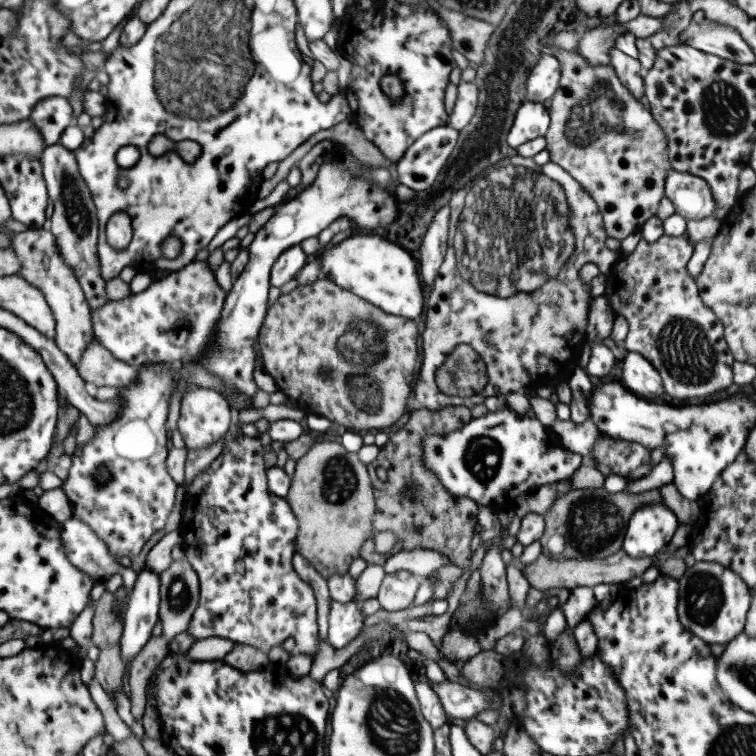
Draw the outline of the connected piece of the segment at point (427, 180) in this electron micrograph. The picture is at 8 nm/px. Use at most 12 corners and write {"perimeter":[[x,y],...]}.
{"perimeter":[[431,128],[392,166],[395,180],[430,188],[459,132]]}

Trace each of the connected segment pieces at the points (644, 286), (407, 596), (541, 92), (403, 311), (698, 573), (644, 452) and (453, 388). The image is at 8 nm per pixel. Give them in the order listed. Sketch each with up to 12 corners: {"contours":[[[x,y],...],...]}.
{"contours":[[[686,235],[640,239],[603,298],[676,399],[734,388]],[[404,570],[386,575],[376,600],[384,610],[414,602],[419,582]],[[541,53],[526,80],[526,101],[552,99],[560,61]],[[378,236],[314,257],[321,277],[388,314],[425,309],[419,263]],[[716,563],[678,580],[678,619],[708,644],[742,634],[752,595]],[[600,432],[593,464],[607,477],[650,474],[651,450]],[[460,344],[437,370],[440,394],[478,395],[487,368]]]}

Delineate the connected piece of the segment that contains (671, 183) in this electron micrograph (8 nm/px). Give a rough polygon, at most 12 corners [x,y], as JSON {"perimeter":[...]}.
{"perimeter":[[672,170],[665,196],[687,220],[711,216],[716,201],[700,177]]}

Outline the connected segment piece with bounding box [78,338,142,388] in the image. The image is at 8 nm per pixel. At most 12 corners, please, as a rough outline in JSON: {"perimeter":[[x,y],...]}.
{"perimeter":[[97,338],[79,375],[90,386],[129,386],[142,366],[122,362]]}

